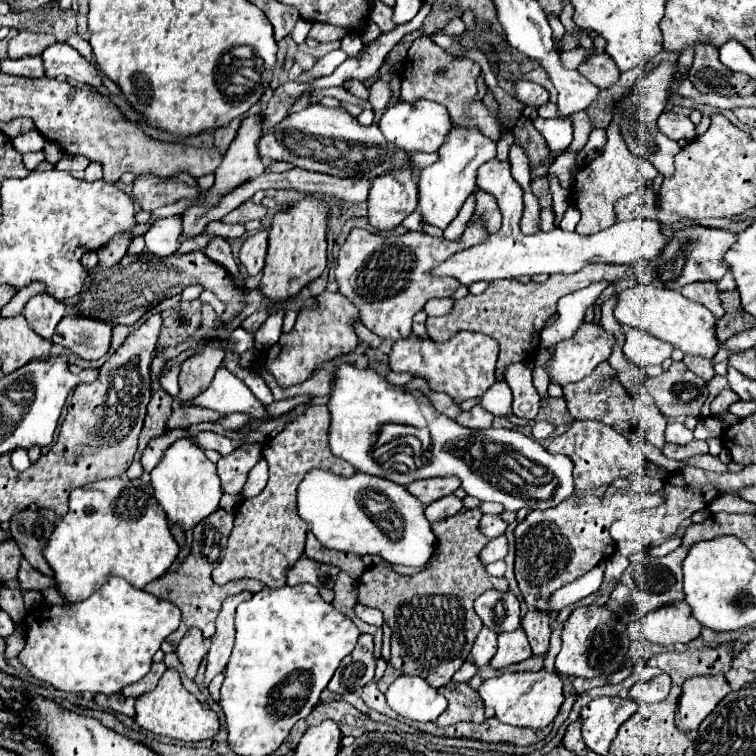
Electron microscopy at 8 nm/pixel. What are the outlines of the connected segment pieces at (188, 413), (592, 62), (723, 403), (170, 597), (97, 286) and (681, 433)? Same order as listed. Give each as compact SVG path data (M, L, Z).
M176 406L172 410L172 416L168 418L166 422L166 428L168 430L174 430L174 428L188 428L192 424L200 424L200 422L214 422L218 420L222 414L214 412L214 410L208 410L208 408L198 408L198 406Z
M606 52L590 54L576 70L600 90L610 88L620 78L620 70L616 68L616 64L612 64L612 58Z
M726 388L726 390L722 390L714 400L712 400L712 404L710 404L710 410L712 410L712 414L722 414L730 404L734 404L734 402L738 402L740 398L736 396L736 392L732 392L730 388Z
M218 508L216 512L212 512L212 516L208 516L208 520L202 520L202 524L196 524L196 528L192 530L192 536L194 536L194 542L192 542L192 552L190 556L184 560L184 564L180 566L180 570L176 574L168 572L160 578L156 578L152 584L148 584L144 590L158 596L158 598L164 598L172 604L176 604L180 610L182 610L182 622L178 626L176 632L172 632L164 642L162 642L162 650L164 652L174 652L178 648L178 642L184 638L184 634L190 630L190 628L200 628L204 632L204 638L210 638L214 634L214 620L220 612L220 606L224 602L226 596L232 596L232 594L238 594L242 590L250 590L250 592L260 592L260 588L264 588L262 582L240 582L240 584L224 584L224 586L218 586L212 582L212 570L214 566L218 564L218 560L222 558L224 550L226 550L226 540L230 536L230 530L232 530L232 524L234 524L234 514Z
M198 250L198 252L190 252L182 256L168 256L168 258L152 256L150 252L124 256L120 264L116 264L114 268L102 274L96 274L90 290L82 292L78 310L86 316L94 316L106 322L134 324L144 312L148 312L162 300L172 298L180 294L184 288L194 286L194 284L202 286L204 290L214 292L218 300L224 302L226 306L222 314L224 324L230 324L240 314L240 310L248 304L248 288L246 286L236 288L236 284L232 284L232 276L228 276L228 272L220 268L220 264L212 264L212 260L208 260L208 256L204 256L204 252Z
M672 422L666 428L666 442L688 444L692 438L694 438L694 432L690 428L686 428L682 422Z

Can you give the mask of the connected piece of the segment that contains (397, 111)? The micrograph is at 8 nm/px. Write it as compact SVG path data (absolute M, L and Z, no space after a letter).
M400 100L384 112L378 126L388 142L392 142L398 148L404 148L408 152L414 152L414 150L438 152L448 130L452 128L450 118L448 118L448 110L436 102L430 102L430 100L416 100L416 102L402 102Z

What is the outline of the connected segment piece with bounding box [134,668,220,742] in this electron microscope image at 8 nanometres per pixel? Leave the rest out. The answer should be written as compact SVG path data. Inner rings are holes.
M174 668L164 672L164 676L160 678L158 686L152 692L146 692L144 696L138 698L134 718L144 730L150 730L150 732L162 734L162 736L170 736L170 738L176 738L176 740L182 740L182 742L198 742L198 740L214 738L220 732L218 714L204 708L196 700L196 696L190 694L182 686L180 674Z

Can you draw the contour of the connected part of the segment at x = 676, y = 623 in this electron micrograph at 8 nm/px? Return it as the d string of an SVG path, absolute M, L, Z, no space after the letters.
M682 600L648 612L642 618L642 634L646 640L668 646L686 644L700 636L702 624L692 616L690 606Z

